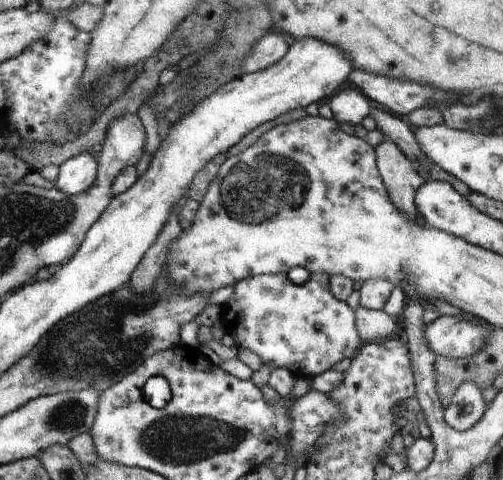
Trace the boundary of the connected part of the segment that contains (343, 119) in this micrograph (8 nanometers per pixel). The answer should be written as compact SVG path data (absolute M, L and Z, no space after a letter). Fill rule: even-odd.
M341 90L328 103L333 111L334 120L339 124L356 125L371 116L374 103L369 101L359 90Z

